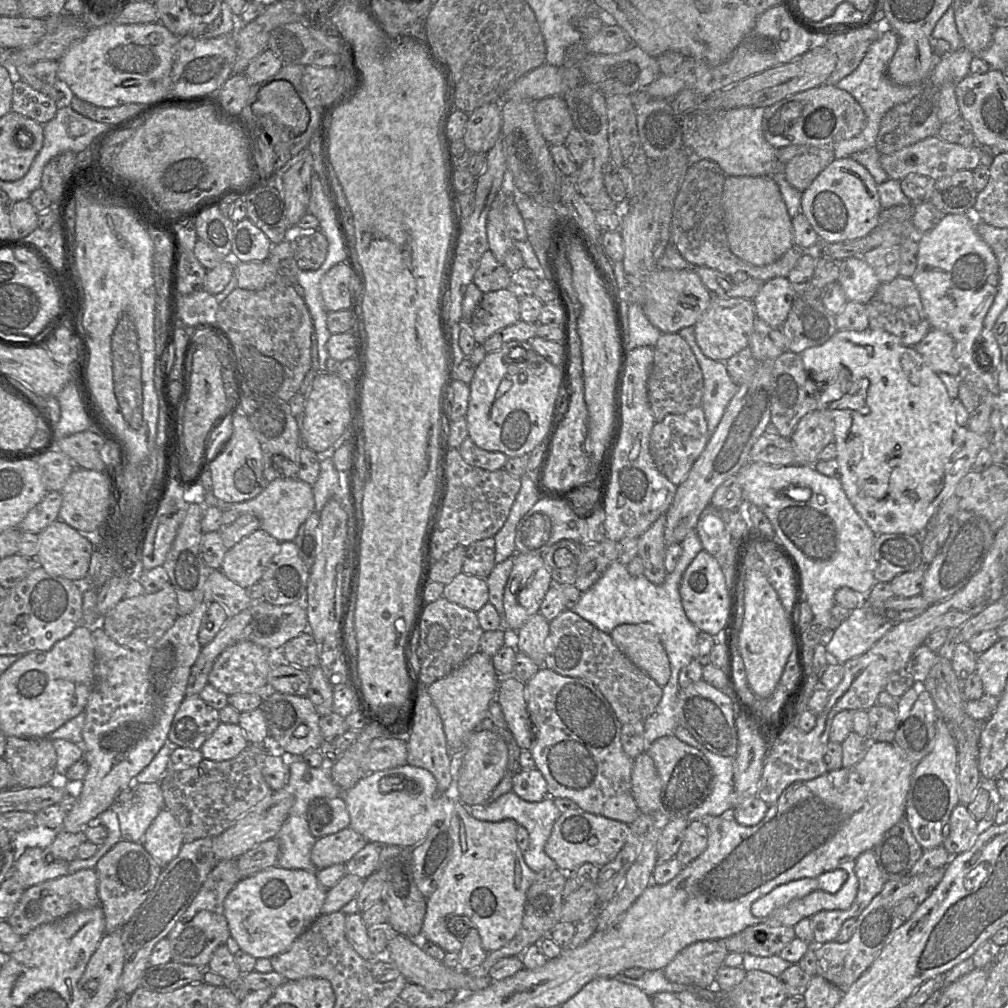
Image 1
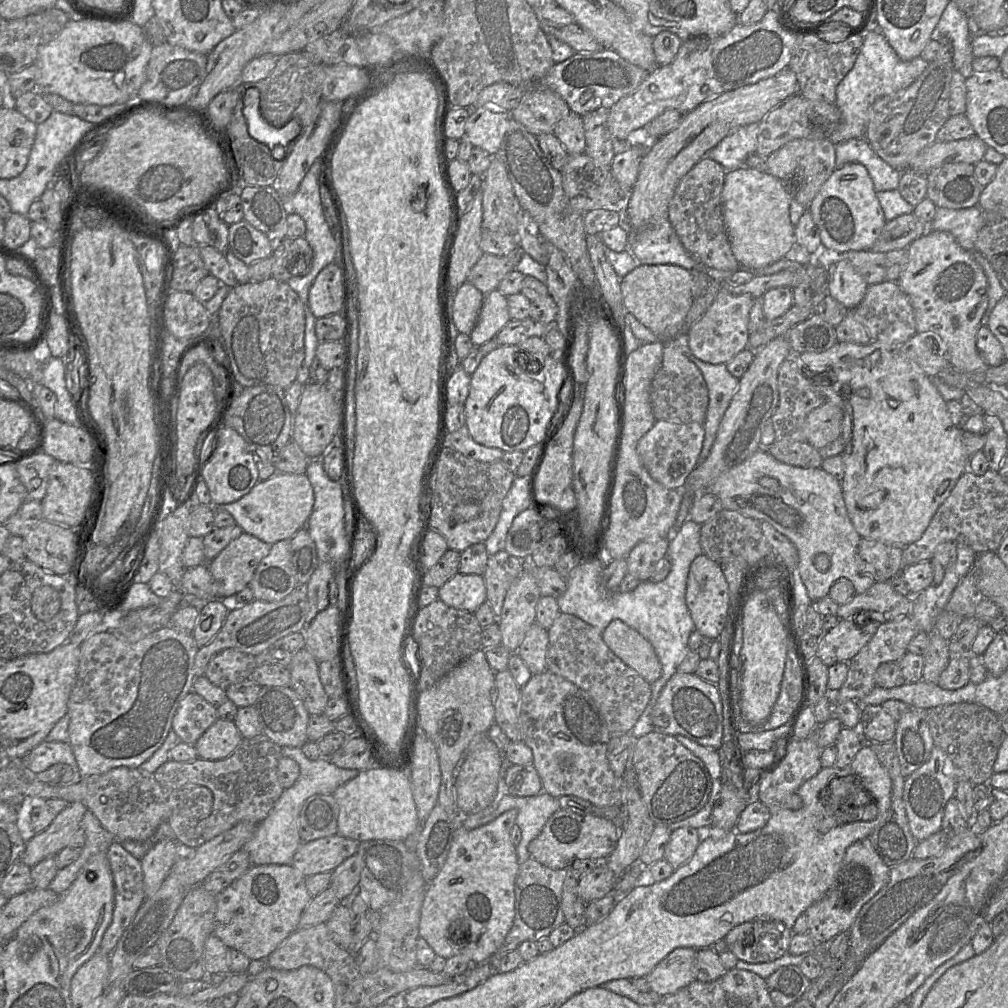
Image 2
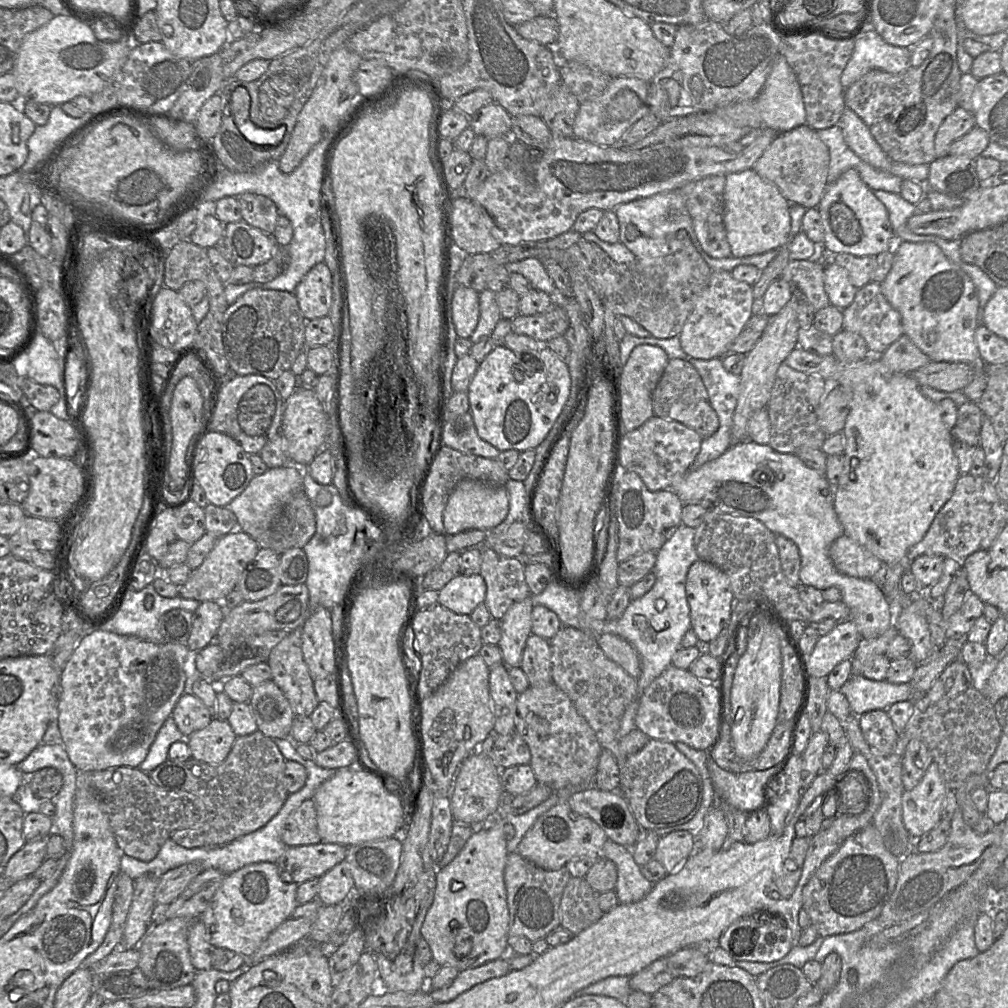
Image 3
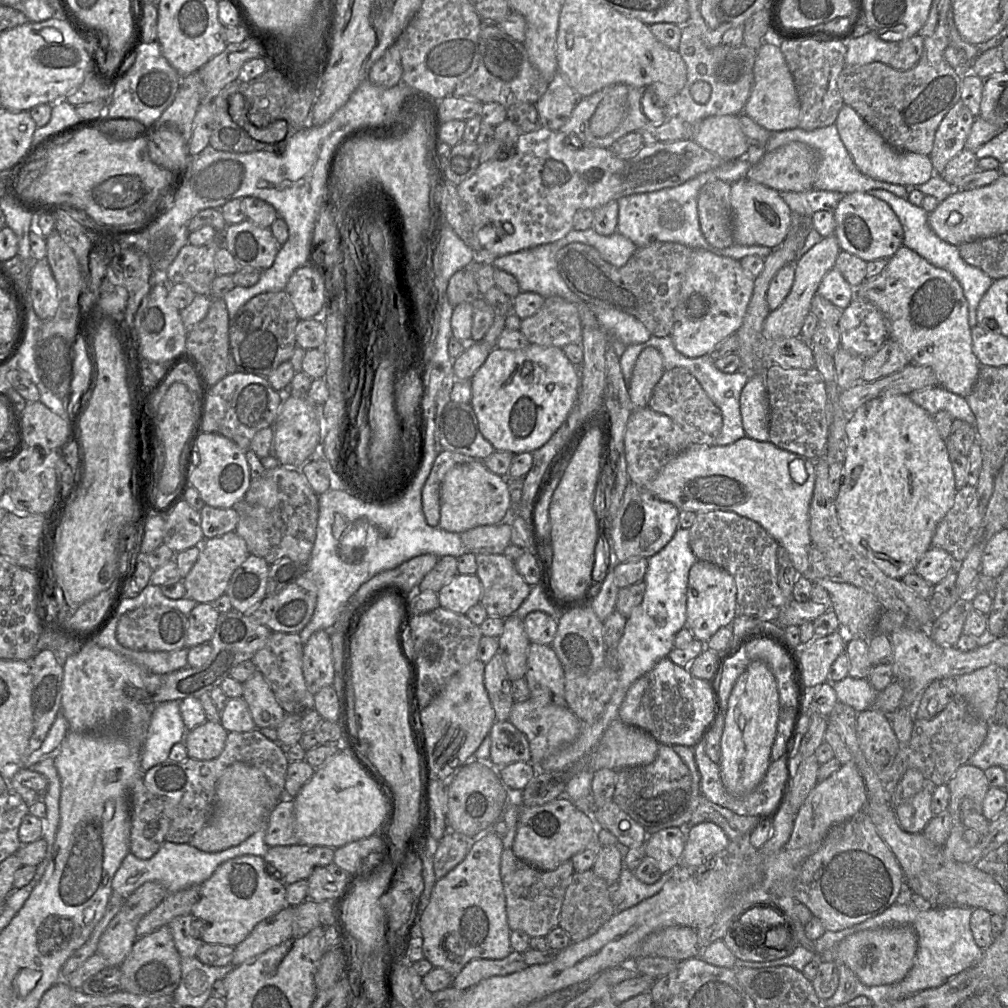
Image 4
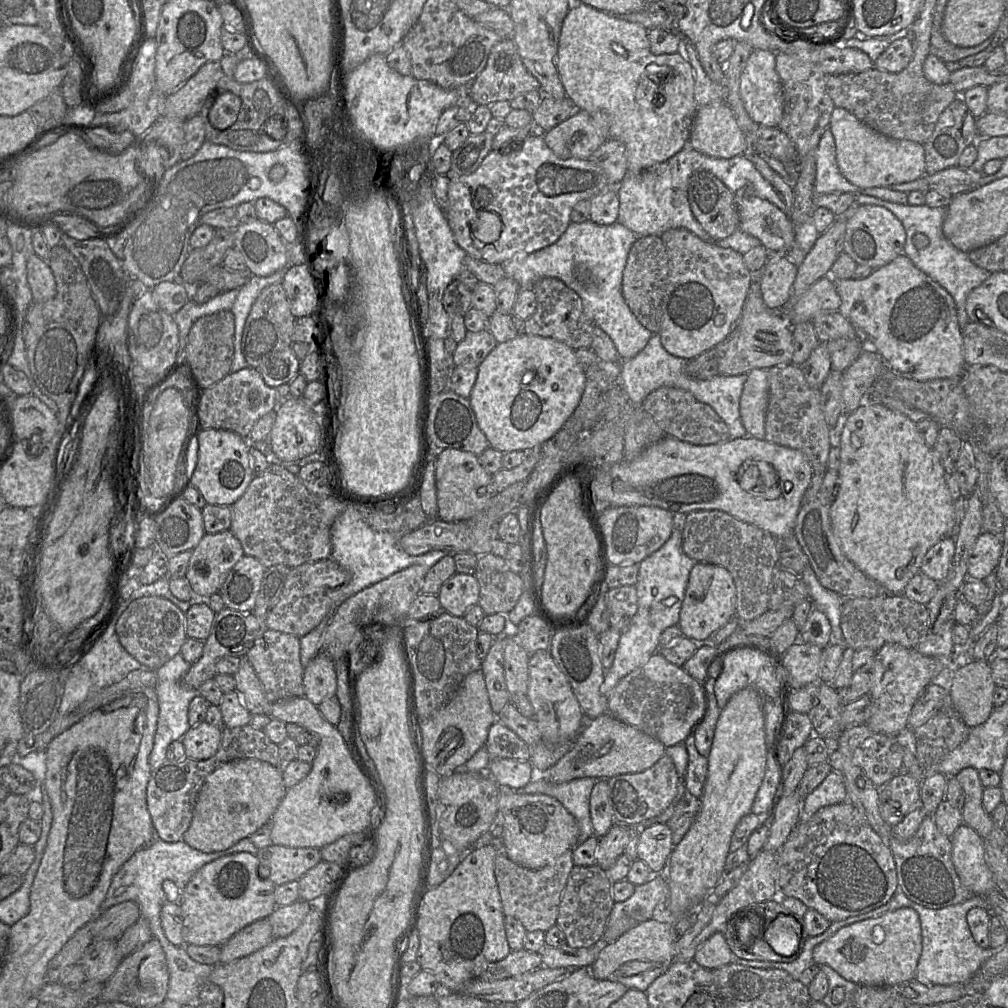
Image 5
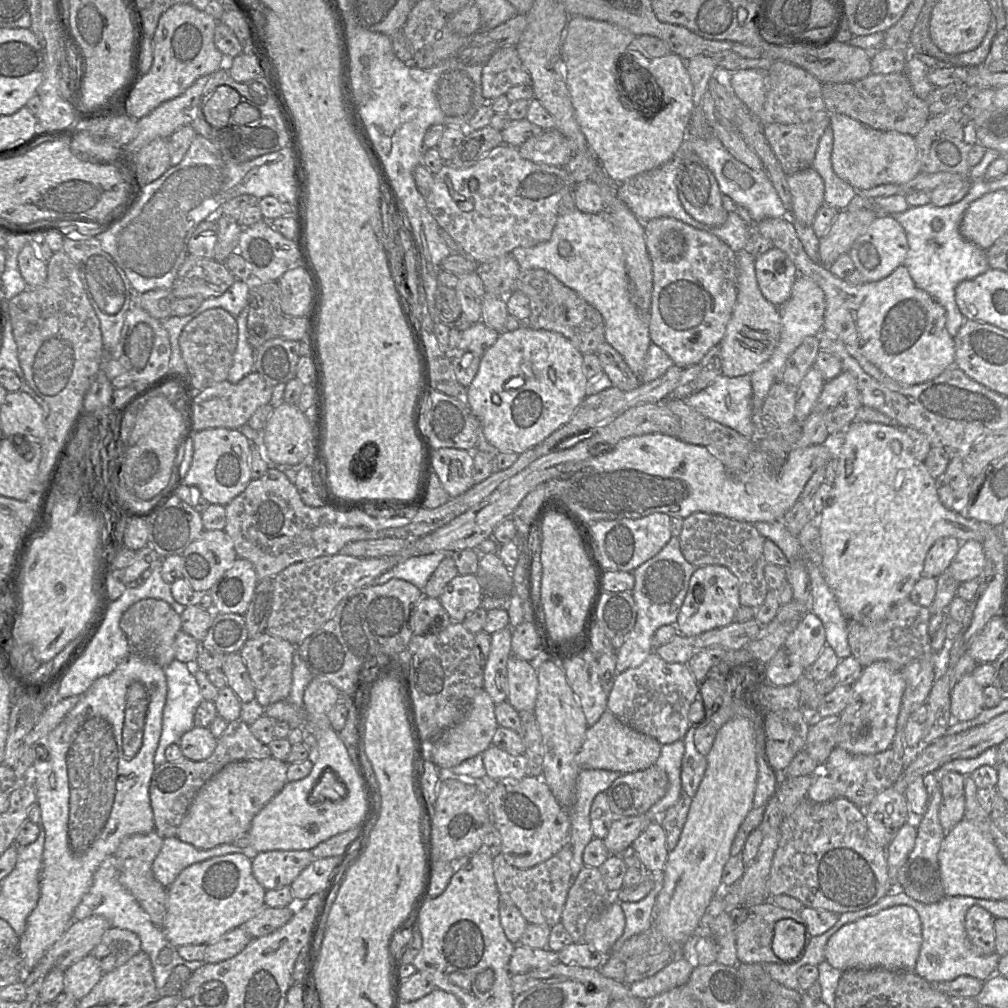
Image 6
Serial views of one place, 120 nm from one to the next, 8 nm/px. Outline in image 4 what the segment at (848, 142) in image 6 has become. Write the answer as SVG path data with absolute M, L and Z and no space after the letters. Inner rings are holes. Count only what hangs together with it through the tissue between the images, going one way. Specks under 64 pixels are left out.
M843 105L835 125L855 165L863 174L877 180L905 186L924 184L934 175L929 156L893 148L851 106Z

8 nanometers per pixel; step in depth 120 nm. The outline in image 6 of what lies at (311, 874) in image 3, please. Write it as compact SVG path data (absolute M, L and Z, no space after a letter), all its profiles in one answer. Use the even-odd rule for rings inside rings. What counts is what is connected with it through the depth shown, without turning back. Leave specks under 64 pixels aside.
M273 850L259 852L252 858L252 874L265 890L290 886L315 860L309 850Z

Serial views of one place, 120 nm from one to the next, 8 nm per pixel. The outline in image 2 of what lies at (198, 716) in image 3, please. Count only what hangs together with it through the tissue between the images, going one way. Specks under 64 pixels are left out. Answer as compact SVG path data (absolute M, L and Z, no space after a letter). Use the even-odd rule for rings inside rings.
M191 691L179 703L172 721L172 730L181 742L194 745L218 718L217 708Z

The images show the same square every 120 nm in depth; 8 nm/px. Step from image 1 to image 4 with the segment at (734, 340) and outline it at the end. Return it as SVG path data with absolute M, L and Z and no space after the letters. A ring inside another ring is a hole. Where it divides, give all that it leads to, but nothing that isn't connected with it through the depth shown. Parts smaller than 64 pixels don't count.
M700 248L693 249L674 310L674 324L670 333L676 350L687 357L700 357L707 355L717 344L735 334L742 325L747 306L752 297L754 279L745 272L739 260L717 255Z

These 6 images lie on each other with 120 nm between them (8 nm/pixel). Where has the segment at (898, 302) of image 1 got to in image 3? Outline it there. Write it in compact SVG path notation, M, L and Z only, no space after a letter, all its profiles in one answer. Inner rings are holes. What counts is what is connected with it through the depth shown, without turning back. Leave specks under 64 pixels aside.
M871 281L857 289L853 302L843 311L843 329L859 334L871 355L881 355L903 335L900 313L887 301L879 282Z

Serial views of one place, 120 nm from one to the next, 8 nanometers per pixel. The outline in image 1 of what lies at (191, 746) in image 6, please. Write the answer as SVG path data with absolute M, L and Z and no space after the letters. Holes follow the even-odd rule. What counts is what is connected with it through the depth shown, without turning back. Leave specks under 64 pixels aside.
M220 722L200 748L204 759L226 761L238 756L249 745L238 724Z

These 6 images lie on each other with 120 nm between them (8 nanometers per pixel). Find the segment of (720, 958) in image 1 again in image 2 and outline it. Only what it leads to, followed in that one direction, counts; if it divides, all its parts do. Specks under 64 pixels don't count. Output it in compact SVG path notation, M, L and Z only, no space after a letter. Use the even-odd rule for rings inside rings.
M689 947L674 949L646 976L651 990L660 996L665 996L697 980L696 958L696 949Z

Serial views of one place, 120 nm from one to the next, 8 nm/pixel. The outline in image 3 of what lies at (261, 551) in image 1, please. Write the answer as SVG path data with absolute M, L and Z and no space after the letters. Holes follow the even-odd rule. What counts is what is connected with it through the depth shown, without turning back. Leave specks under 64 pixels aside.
M240 529L219 537L203 563L192 570L186 583L182 586L177 586L178 595L185 599L195 599L199 602L221 601L235 589L243 571L255 558L259 549L260 547L256 540Z

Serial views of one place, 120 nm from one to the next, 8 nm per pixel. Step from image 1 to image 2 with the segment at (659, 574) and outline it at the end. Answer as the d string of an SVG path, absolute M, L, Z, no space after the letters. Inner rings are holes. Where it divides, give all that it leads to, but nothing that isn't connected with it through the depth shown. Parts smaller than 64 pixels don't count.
M661 538L655 542L639 542L626 557L627 572L640 581L650 580L659 561L667 554L668 545L668 538Z

